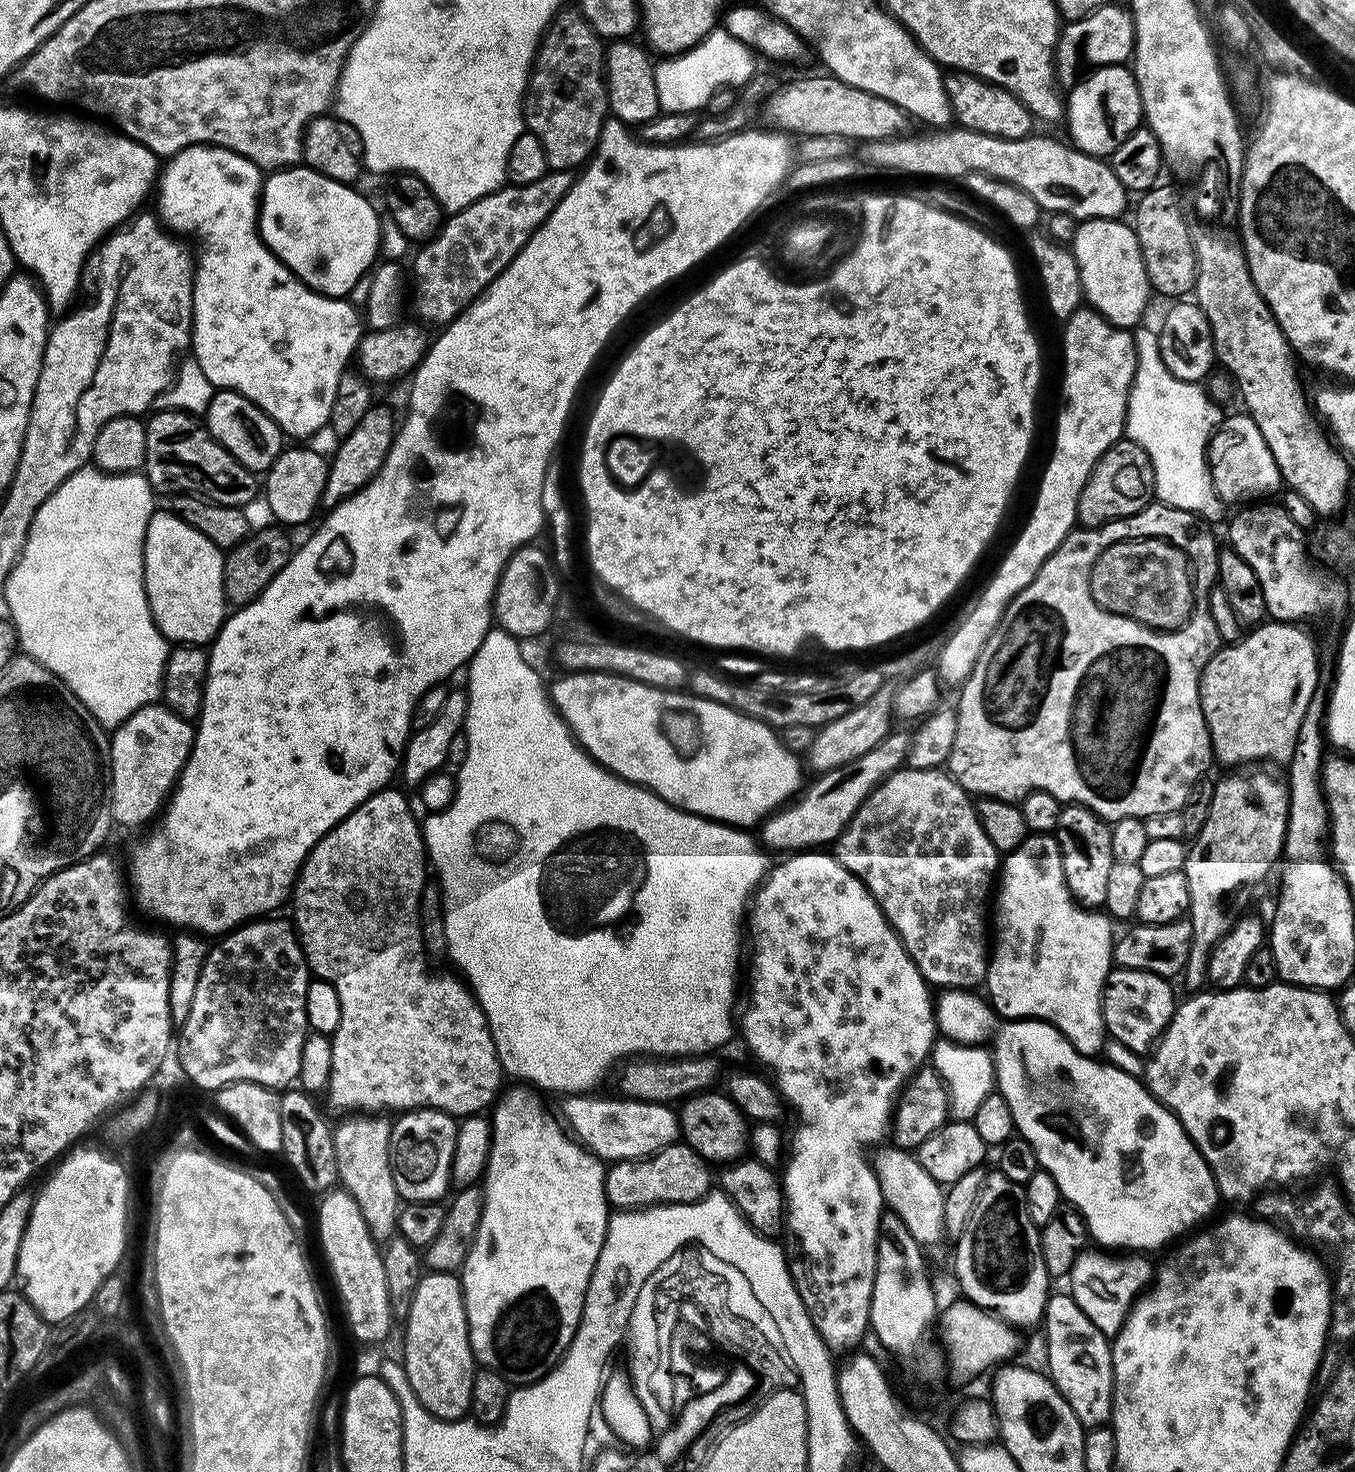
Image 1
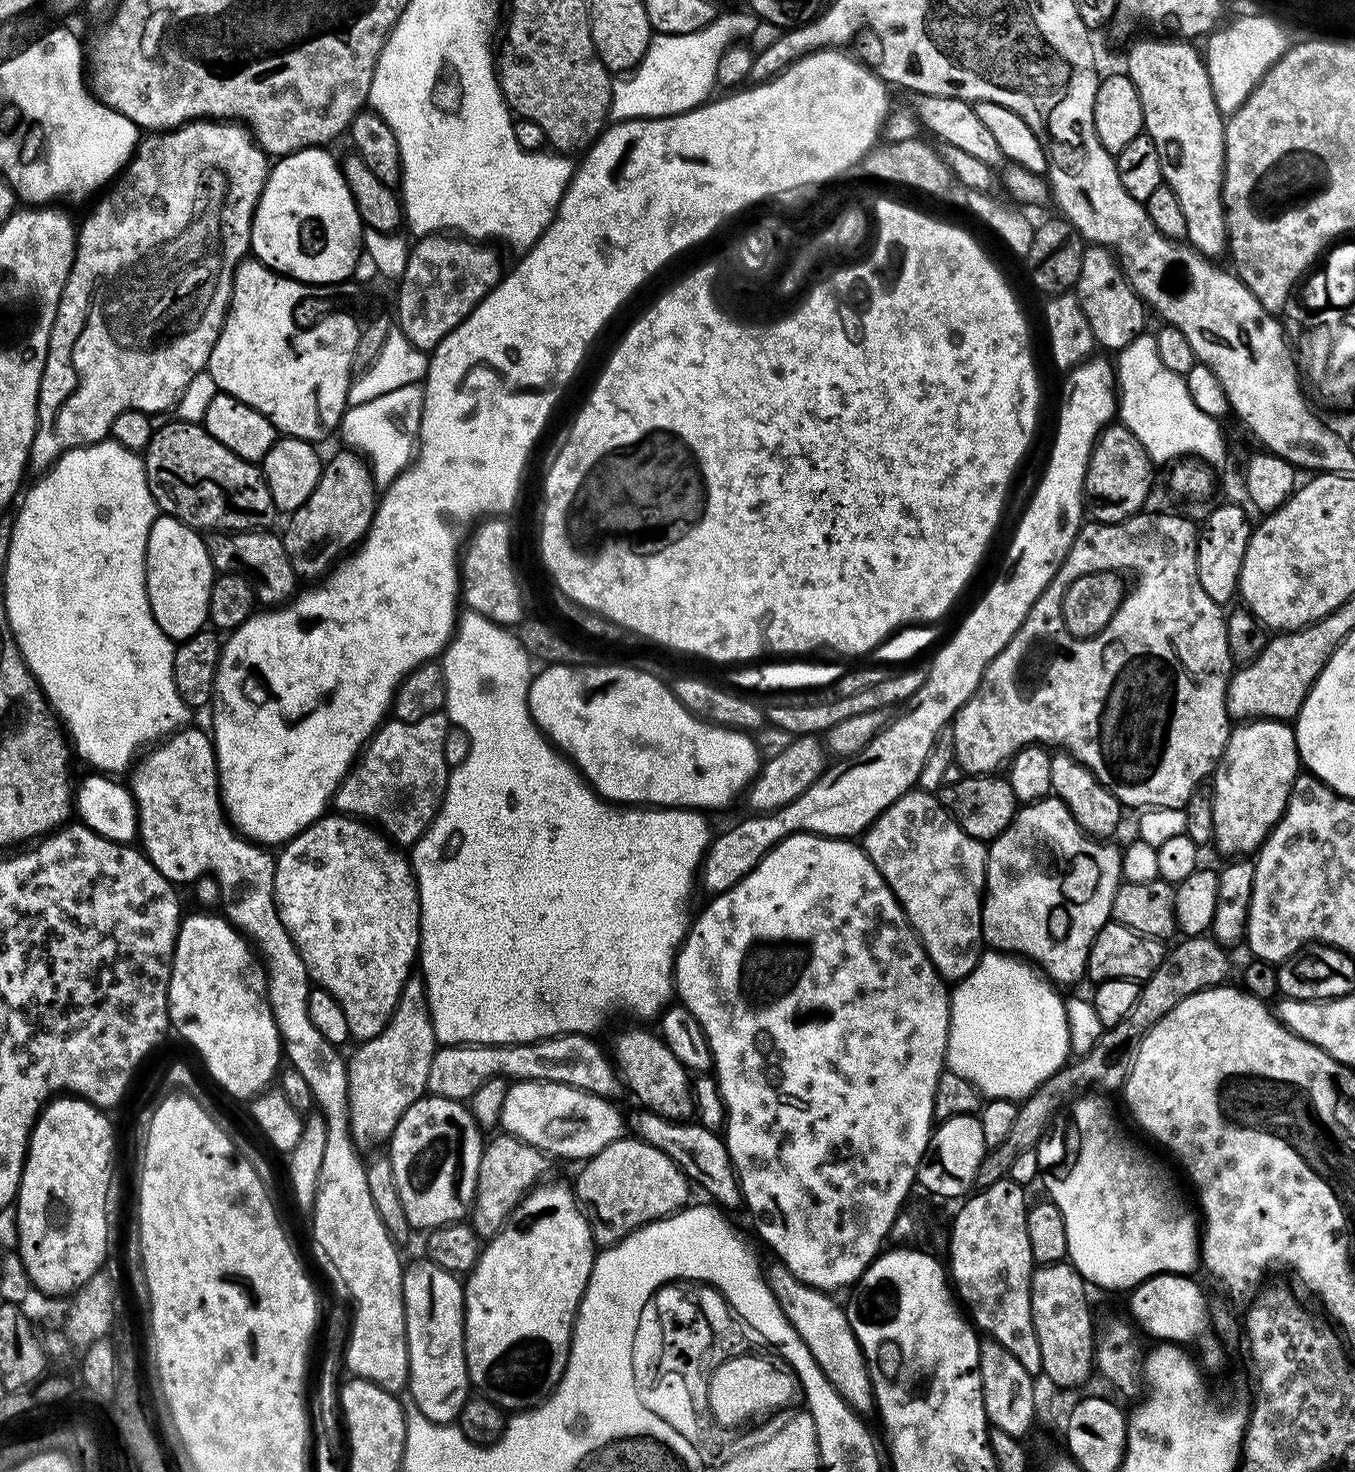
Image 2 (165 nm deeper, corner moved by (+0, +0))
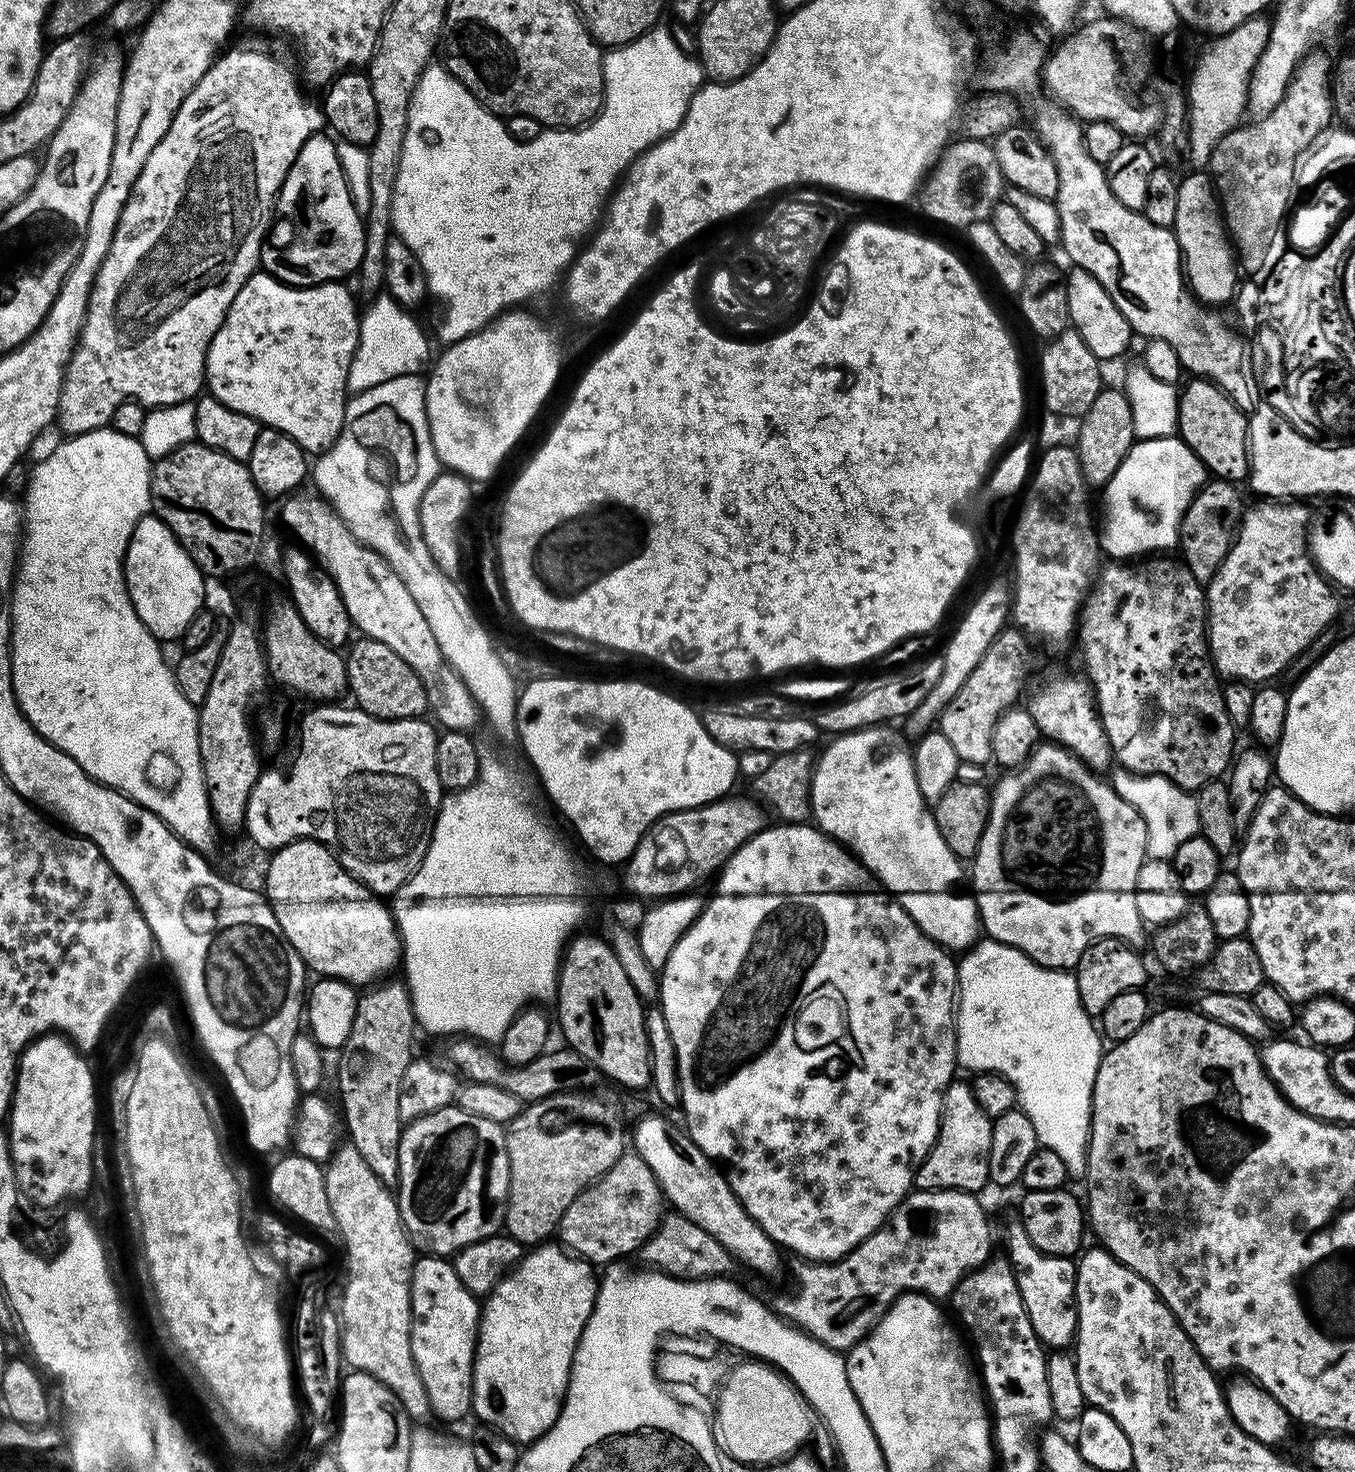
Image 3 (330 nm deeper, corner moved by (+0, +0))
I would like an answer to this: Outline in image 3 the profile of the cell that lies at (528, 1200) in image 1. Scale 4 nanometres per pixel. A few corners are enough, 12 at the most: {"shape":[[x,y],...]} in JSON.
{"shape":[[533,1247],[483,1301],[474,1416],[520,1446],[559,1418],[593,1265]]}

